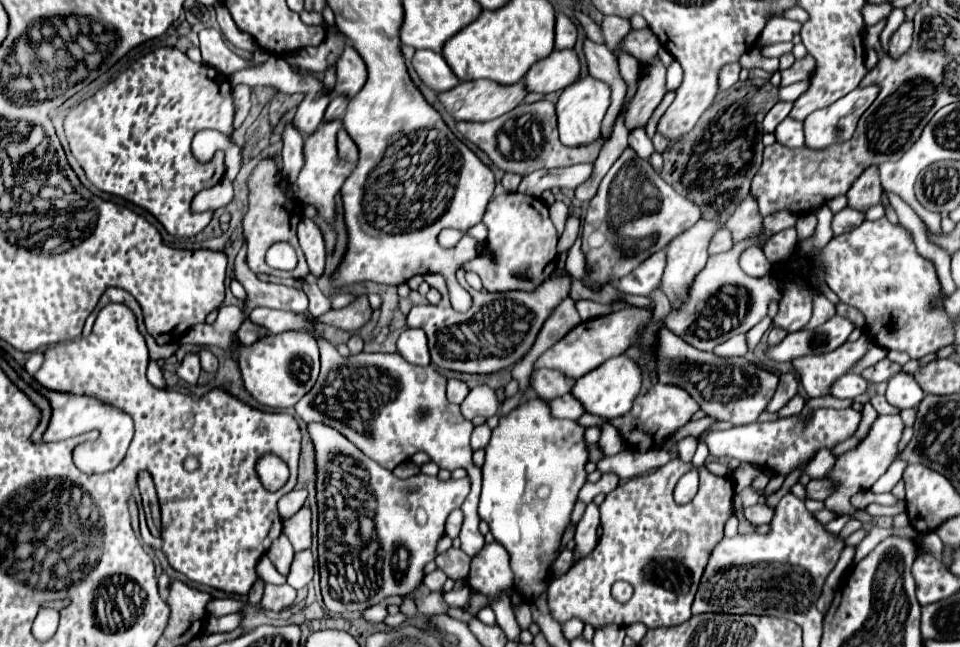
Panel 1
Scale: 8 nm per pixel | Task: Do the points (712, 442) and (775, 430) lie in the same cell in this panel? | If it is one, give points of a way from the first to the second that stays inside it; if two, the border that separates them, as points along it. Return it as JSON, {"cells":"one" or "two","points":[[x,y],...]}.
{"cells":"one","points":[[748,438]]}

